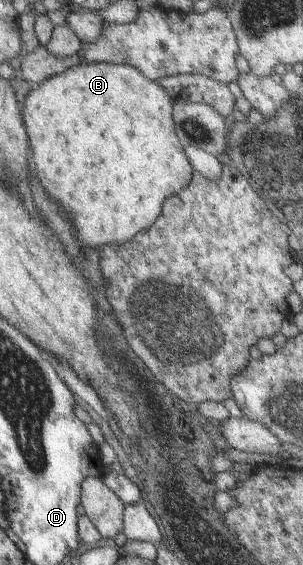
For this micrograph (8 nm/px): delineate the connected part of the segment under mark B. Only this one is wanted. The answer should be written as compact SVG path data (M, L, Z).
M91 62L91 64L85 65L81 63L61 74L55 74L51 78L45 79L38 86L35 85L30 88L22 110L26 131L31 136L31 140L33 140L33 150L35 150L33 160L35 160L37 176L41 178L41 184L45 186L45 190L49 192L49 196L55 202L67 204L67 206L61 206L61 208L71 216L71 222L77 228L79 242L83 242L85 246L101 250L105 246L113 246L115 242L119 242L119 244L131 242L139 232L143 232L147 226L151 226L151 222L159 214L162 214L162 206L165 202L171 196L178 194L179 190L183 190L183 186L187 186L191 182L193 168L191 168L190 160L187 159L185 148L181 148L182 144L179 144L177 132L174 128L174 103L171 101L171 96L167 94L167 90L163 88L162 82L151 82L135 66L111 62Z

